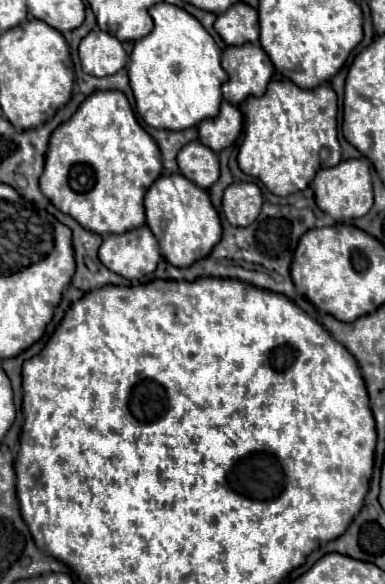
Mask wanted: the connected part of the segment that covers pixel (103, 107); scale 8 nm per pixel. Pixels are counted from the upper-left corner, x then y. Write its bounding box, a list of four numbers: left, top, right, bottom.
[40,89,162,235]

